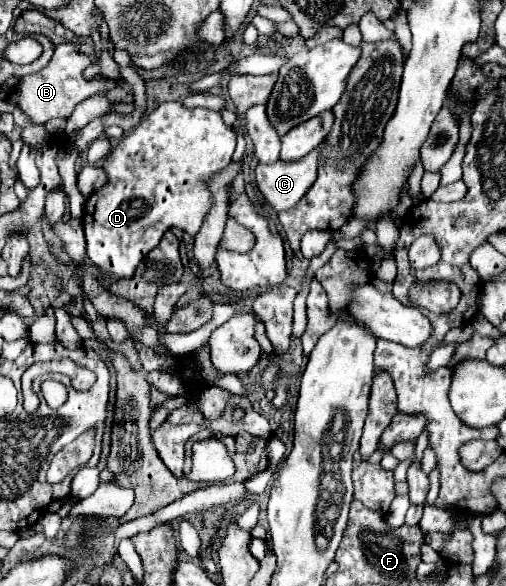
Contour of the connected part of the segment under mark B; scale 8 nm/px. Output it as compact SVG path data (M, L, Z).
M65 42L65 44L57 46L53 58L49 60L49 64L45 68L20 80L16 87L18 106L35 124L45 124L47 120L53 120L53 118L69 118L73 108L79 102L83 102L85 98L101 94L101 92L109 92L115 88L115 82L107 80L107 78L93 76L91 80L85 80L83 70L87 66L91 66L91 58L87 54L77 52L73 44Z

